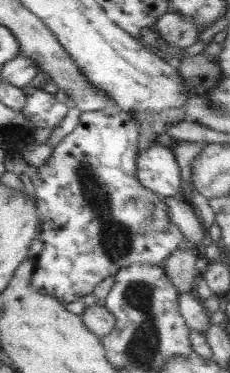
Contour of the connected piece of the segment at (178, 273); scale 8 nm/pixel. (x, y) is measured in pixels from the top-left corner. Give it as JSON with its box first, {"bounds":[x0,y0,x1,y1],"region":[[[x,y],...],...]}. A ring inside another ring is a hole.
{"bounds":[162,249,198,293],"region":[[[177,249],[164,259],[162,269],[179,293],[190,293],[198,280],[197,257],[192,250]]]}

